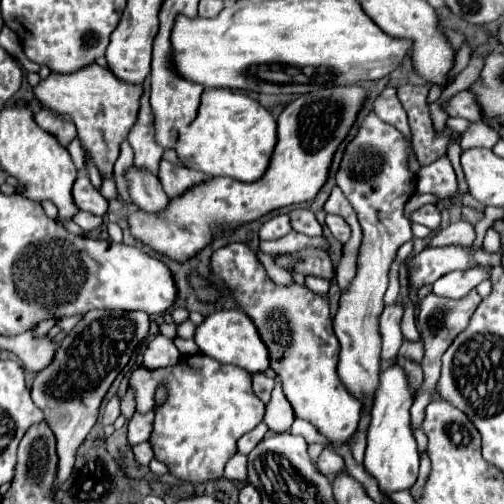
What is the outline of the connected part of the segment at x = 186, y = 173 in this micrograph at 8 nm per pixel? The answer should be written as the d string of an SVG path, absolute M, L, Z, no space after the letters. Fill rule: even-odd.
M168 160L160 162L158 178L160 178L162 188L164 188L164 192L168 194L170 200L182 196L194 184L202 184L202 182L210 180L210 176L206 176L198 170L190 170L190 168L184 168L184 166L174 166Z

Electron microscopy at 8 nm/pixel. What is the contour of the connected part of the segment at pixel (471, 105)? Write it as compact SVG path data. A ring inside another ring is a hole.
M472 90L458 92L450 102L446 102L444 108L446 108L448 116L462 116L462 118L466 118L470 122L480 122L482 116L484 116Z

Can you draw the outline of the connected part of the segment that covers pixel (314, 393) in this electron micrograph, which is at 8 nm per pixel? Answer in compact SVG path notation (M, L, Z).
M240 242L216 250L212 254L210 268L226 282L240 308L256 324L264 344L268 344L270 368L276 370L284 394L296 410L296 418L308 420L324 438L334 444L348 442L358 426L362 406L358 400L354 400L354 396L350 396L336 372L340 344L332 328L326 296L314 296L314 292L298 284L278 288L266 276L266 270L256 254Z

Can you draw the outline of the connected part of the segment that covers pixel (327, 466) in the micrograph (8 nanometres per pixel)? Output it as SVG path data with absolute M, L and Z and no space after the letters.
M324 450L316 462L316 468L318 472L322 472L324 476L330 476L330 474L336 474L336 472L342 472L344 470L344 460L332 452L332 450Z

